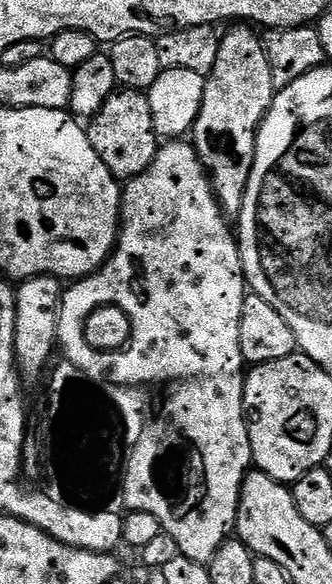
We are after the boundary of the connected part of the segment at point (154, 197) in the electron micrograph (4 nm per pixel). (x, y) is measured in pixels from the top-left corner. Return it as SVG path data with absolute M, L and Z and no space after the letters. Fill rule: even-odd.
M170 140L159 149L158 154L154 157L154 162L140 176L129 179L125 183L122 191L122 216L118 227L118 241L114 243L114 250L111 251L109 258L94 274L87 275L86 278L79 278L71 281L69 285L63 289L62 303L58 306L58 330L55 333L55 338L52 340L53 356L49 363L45 366L40 378L39 385L43 385L45 390L41 392L42 400L38 410L40 412L36 422L37 435L28 432L25 436L25 444L22 445L22 451L28 451L29 446L36 443L37 450L35 451L38 470L33 478L26 478L22 481L22 486L27 491L26 494L38 494L38 498L46 498L46 502L54 502L54 506L62 506L62 510L74 510L86 514L86 518L102 518L102 514L110 514L110 518L117 515L125 517L126 514L132 511L152 512L152 516L156 516L156 520L160 520L163 531L170 534L178 545L178 552L184 556L188 556L197 562L209 563L209 560L215 552L220 548L220 544L225 542L228 535L235 529L238 520L238 500L242 491L242 482L246 479L248 471L251 469L254 457L252 456L252 444L248 436L248 428L246 427L246 409L244 408L244 388L246 387L246 374L244 373L244 363L242 361L242 353L240 352L240 308L244 308L244 300L248 293L248 283L244 273L244 265L242 266L242 254L238 251L238 242L234 239L234 234L230 231L227 215L223 214L222 207L218 205L218 198L214 194L214 186L210 183L210 176L205 166L202 165L198 154L194 151L193 145L186 140ZM97 302L115 302L116 308L125 308L130 310L130 318L132 319L132 344L130 350L122 352L120 350L111 353L96 354L92 347L86 346L82 338L82 314L84 308L88 304L97 304ZM48 450L55 452L57 462L48 466L46 464L46 454Z

